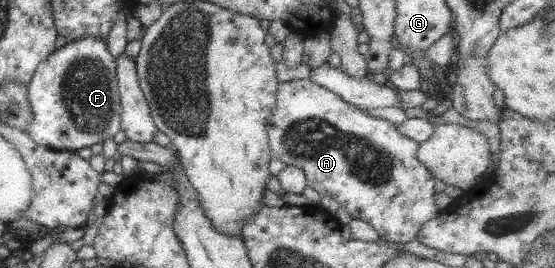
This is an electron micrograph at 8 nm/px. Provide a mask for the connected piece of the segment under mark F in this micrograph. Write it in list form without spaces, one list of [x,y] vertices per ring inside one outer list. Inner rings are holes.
[[[92,36],[68,41],[56,49],[48,59],[40,62],[32,80],[26,85],[33,114],[25,131],[27,136],[34,143],[56,151],[77,151],[113,139],[121,131],[122,114],[116,68],[116,59],[110,55],[106,42]]]

